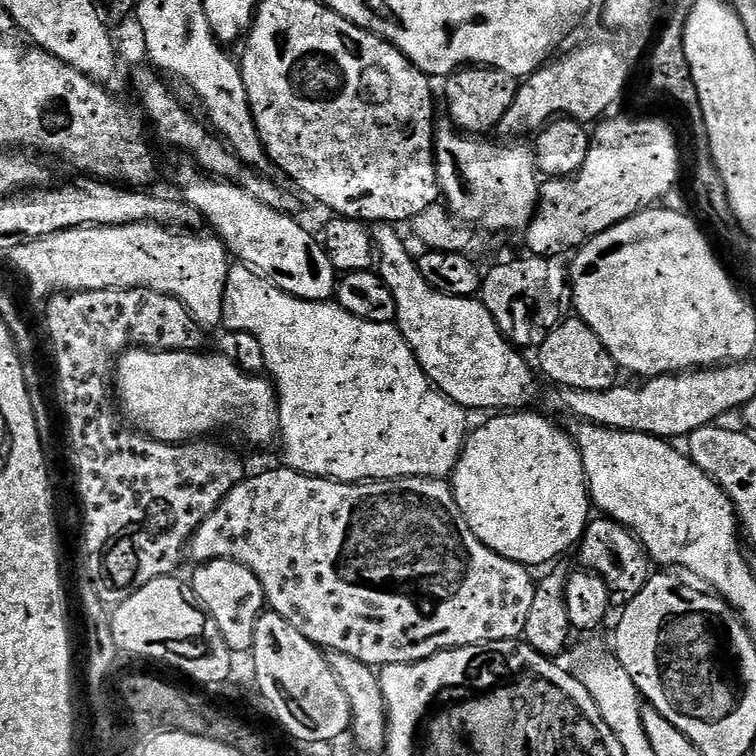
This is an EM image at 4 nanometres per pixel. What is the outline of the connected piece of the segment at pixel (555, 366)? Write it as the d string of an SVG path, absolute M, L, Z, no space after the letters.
M583 318L577 320L561 319L546 339L538 347L540 353L539 371L553 380L553 385L578 390L606 390L617 383L618 369L614 358L610 358L608 348L602 346L598 334L586 326Z

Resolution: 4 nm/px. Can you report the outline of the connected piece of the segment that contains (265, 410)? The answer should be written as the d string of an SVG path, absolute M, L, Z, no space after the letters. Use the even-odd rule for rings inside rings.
M134 348L125 352L117 359L114 369L114 392L123 415L143 435L161 440L163 444L192 442L203 437L200 436L203 432L216 432L219 428L240 428L241 434L252 444L275 441L280 430L280 413L273 381L263 375L251 376L243 372L227 354L203 356L202 353L200 350L166 352L150 348Z

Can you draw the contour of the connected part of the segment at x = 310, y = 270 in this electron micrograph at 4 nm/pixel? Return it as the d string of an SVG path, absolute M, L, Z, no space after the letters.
M191 163L188 164L182 165L176 172L177 182L184 187L183 200L204 215L211 231L239 263L253 268L259 276L265 276L278 286L278 290L294 298L328 302L335 297L336 267L330 258L326 258L323 243L317 237L315 240L296 221L295 215L274 210L258 202L258 198L238 184L201 174Z

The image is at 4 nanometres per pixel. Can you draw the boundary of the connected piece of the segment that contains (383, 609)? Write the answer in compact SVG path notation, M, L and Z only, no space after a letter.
M279 467L273 472L249 475L238 486L234 486L234 490L230 490L230 494L226 494L226 498L216 507L214 514L210 514L210 518L206 518L206 522L202 522L202 526L198 526L198 530L192 535L190 556L196 562L233 560L249 568L262 586L267 607L286 618L286 622L290 622L290 626L294 626L298 634L306 634L306 638L310 638L310 642L314 642L321 650L350 654L350 658L358 658L358 662L366 662L377 670L391 664L413 664L439 652L449 652L451 648L519 640L523 637L537 581L528 573L531 571L525 565L502 558L478 539L474 530L470 530L466 518L462 518L462 510L458 510L458 502L452 489L443 479L401 476L399 480L341 482L323 480L321 476L303 476L290 467Z

